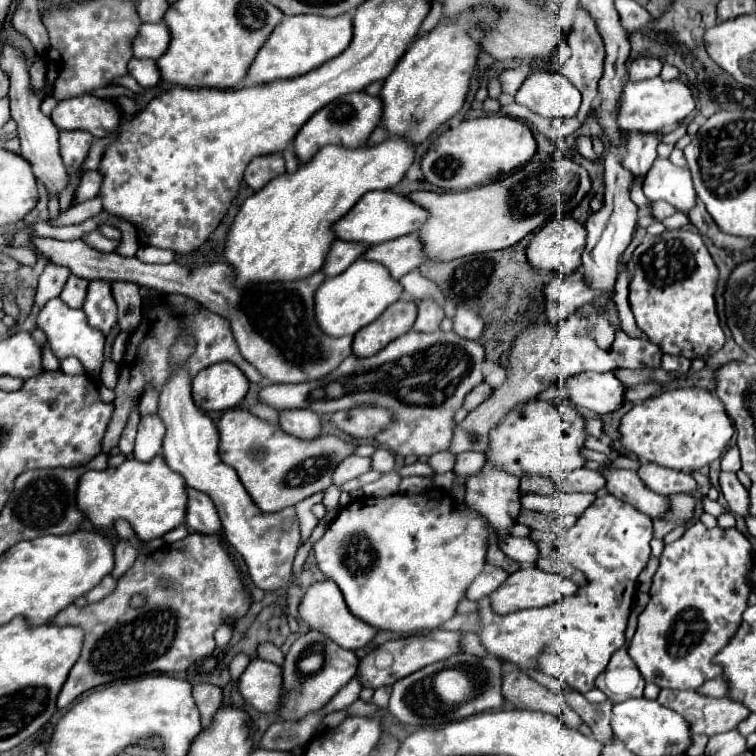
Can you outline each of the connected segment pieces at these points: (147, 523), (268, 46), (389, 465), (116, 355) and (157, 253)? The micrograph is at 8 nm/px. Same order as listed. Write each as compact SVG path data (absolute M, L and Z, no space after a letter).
M164 457L150 463L138 463L138 459L126 459L120 467L108 467L104 471L86 471L78 483L78 507L86 513L88 521L96 529L110 529L116 519L130 521L134 533L140 539L164 537L186 519L186 481L172 471Z
M352 13L326 19L322 15L294 15L286 17L270 39L258 51L254 65L248 69L248 75L254 83L270 83L276 79L288 79L304 75L322 63L338 57L352 39Z
M379 448L372 457L372 470L389 472L395 467L395 456L392 452Z
M120 331L118 337L114 339L114 345L112 345L112 361L114 363L122 361L122 355L126 351L126 339L130 339L130 333L126 333L126 331Z
M142 245L136 253L136 257L144 263L170 263L174 261L174 253L168 249L156 249L150 245Z

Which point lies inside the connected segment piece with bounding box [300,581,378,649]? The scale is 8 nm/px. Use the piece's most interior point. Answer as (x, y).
(323, 607)

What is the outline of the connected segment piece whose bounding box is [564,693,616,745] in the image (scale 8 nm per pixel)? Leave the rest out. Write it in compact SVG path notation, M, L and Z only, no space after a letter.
M570 693L564 695L568 705L582 717L584 723L590 725L594 739L598 739L602 745L606 745L606 739L616 739L610 727L610 717L612 717L612 701L602 701L602 703L590 703L582 693Z

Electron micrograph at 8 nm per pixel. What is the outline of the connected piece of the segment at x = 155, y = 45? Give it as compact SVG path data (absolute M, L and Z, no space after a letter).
M144 23L134 39L134 57L158 59L166 53L170 45L170 29L166 23Z

